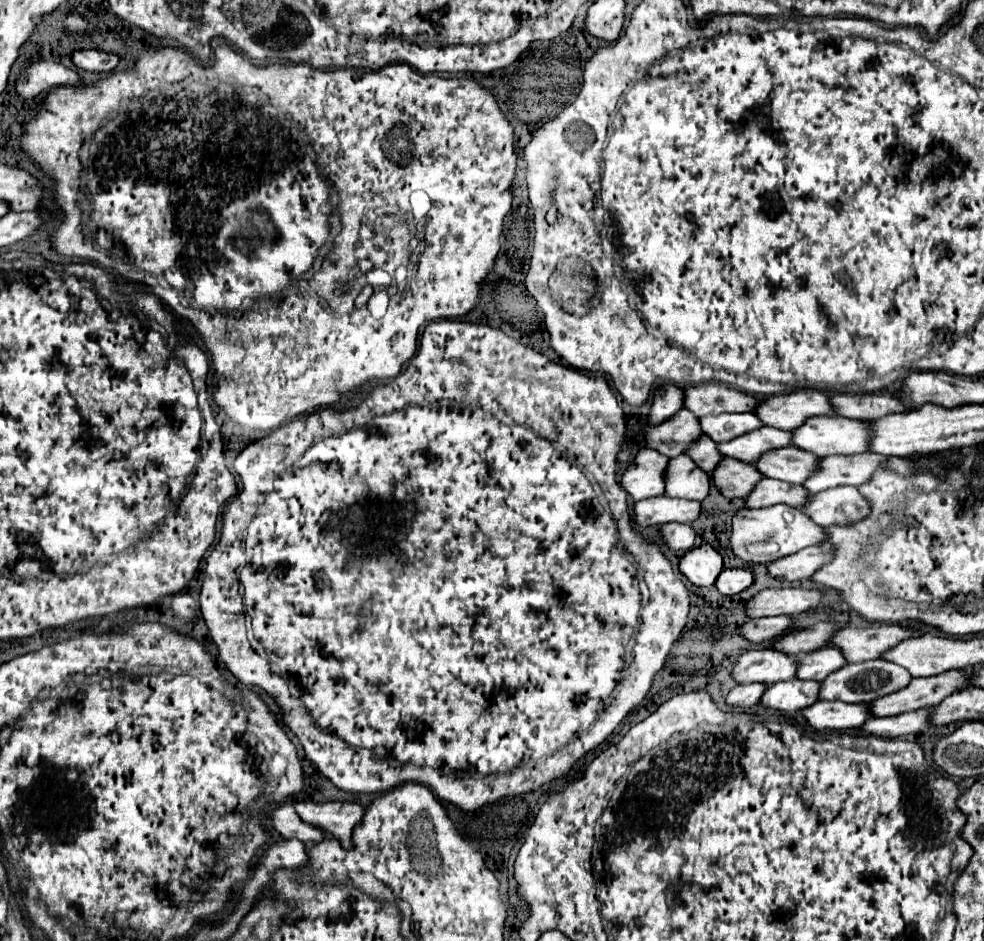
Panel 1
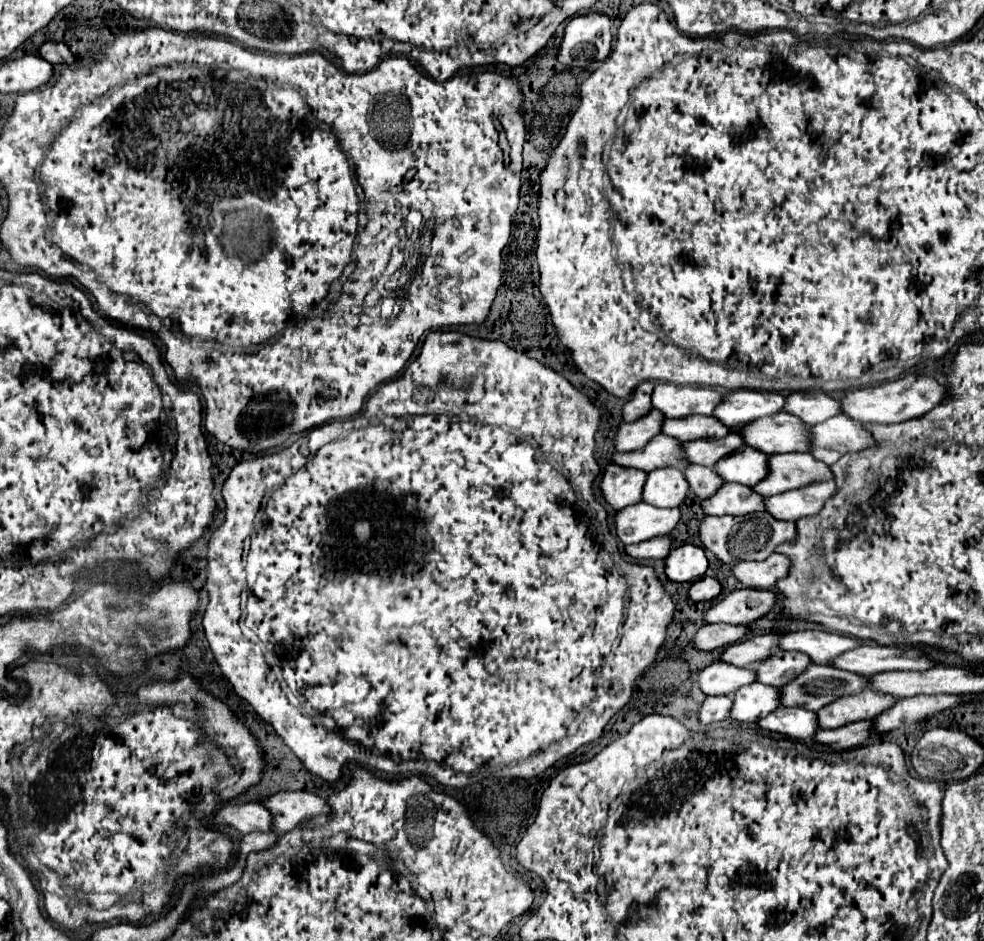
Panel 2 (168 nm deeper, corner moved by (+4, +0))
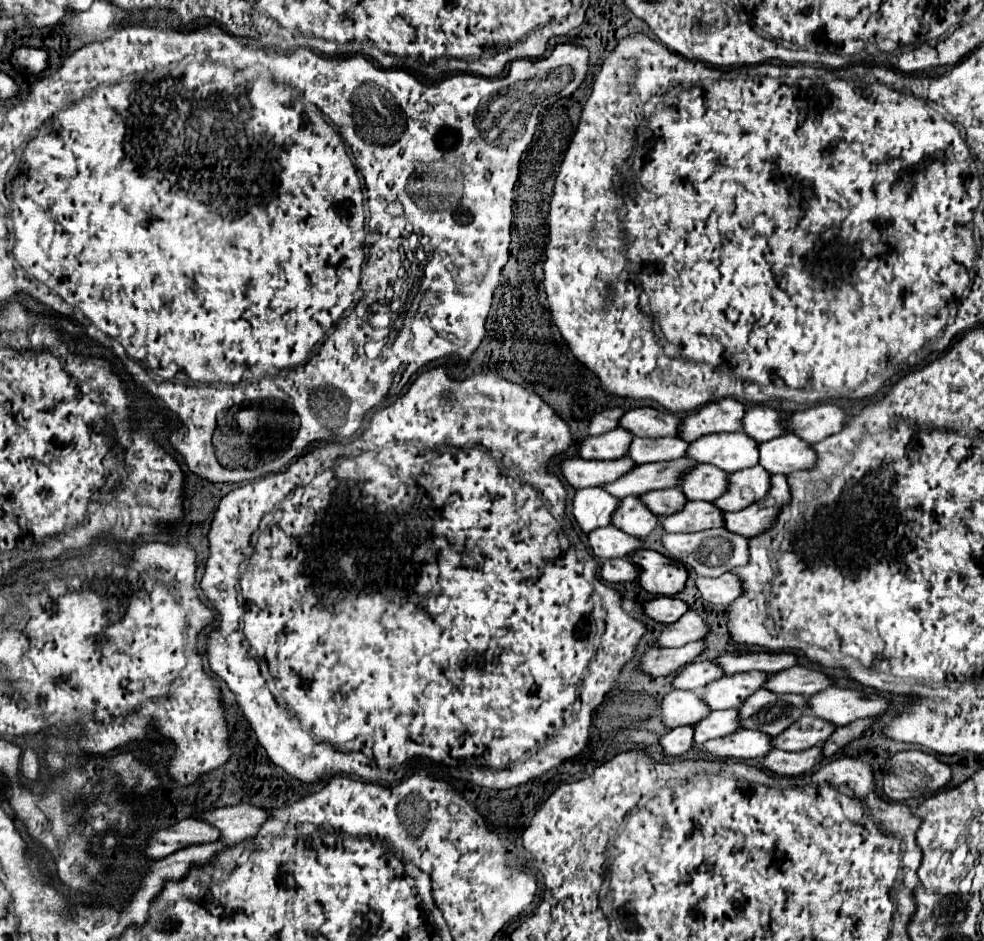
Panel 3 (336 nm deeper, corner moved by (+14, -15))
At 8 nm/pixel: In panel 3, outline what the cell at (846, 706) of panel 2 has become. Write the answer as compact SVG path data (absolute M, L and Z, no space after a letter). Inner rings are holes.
M800 716L788 730L774 738L774 748L800 752L812 746L822 744L826 736L832 736L836 724L826 724L826 720L818 720L818 716Z

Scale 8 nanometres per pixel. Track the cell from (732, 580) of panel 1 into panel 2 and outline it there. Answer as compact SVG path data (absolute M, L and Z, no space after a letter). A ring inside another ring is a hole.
M702 577L702 579L698 579L698 581L694 581L690 585L688 599L692 599L694 603L698 603L698 601L710 601L710 599L718 597L720 591L722 591L722 587L720 587L720 583L716 579Z

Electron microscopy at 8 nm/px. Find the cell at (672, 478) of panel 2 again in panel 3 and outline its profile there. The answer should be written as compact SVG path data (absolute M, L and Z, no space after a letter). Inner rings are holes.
M628 496L612 514L612 526L636 538L646 538L658 526L658 516L650 514L650 508L642 504L640 496Z

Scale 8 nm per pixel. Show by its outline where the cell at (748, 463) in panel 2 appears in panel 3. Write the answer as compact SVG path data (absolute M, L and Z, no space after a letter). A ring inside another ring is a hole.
M698 464L696 468L684 474L680 482L680 490L686 494L688 500L714 502L730 486L726 476L728 474L722 472L720 468L714 468L710 464Z

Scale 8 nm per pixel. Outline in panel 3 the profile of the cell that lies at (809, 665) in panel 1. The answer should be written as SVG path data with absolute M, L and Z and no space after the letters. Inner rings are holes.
M742 672L732 674L708 684L704 690L704 700L712 710L724 708L740 708L742 700L762 688L762 680L766 680L764 672Z

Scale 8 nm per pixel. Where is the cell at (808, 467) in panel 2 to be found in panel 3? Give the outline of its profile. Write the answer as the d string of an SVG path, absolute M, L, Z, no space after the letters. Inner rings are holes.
M758 466L738 470L730 474L728 492L718 500L714 500L714 504L724 512L738 512L754 504L754 500L762 500L762 496L770 492L770 476L772 476L770 472Z

